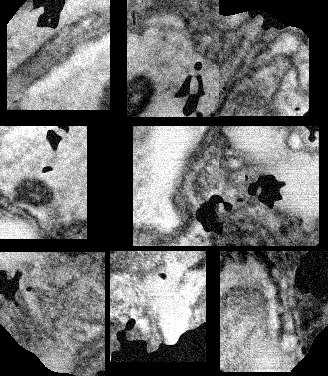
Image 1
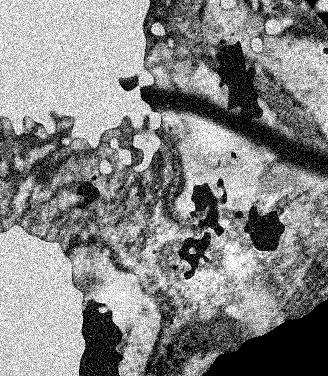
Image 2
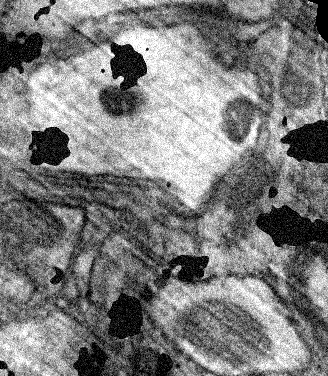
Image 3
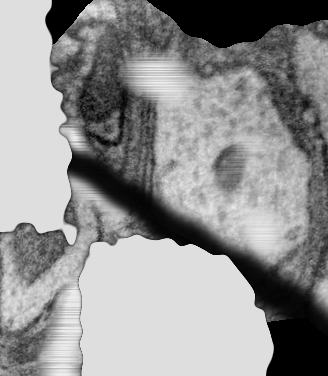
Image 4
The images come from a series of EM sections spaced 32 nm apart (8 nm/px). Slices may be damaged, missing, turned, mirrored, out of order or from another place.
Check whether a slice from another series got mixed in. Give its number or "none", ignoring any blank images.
none

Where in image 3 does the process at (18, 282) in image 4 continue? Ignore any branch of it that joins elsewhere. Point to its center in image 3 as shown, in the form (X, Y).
(232, 325)

